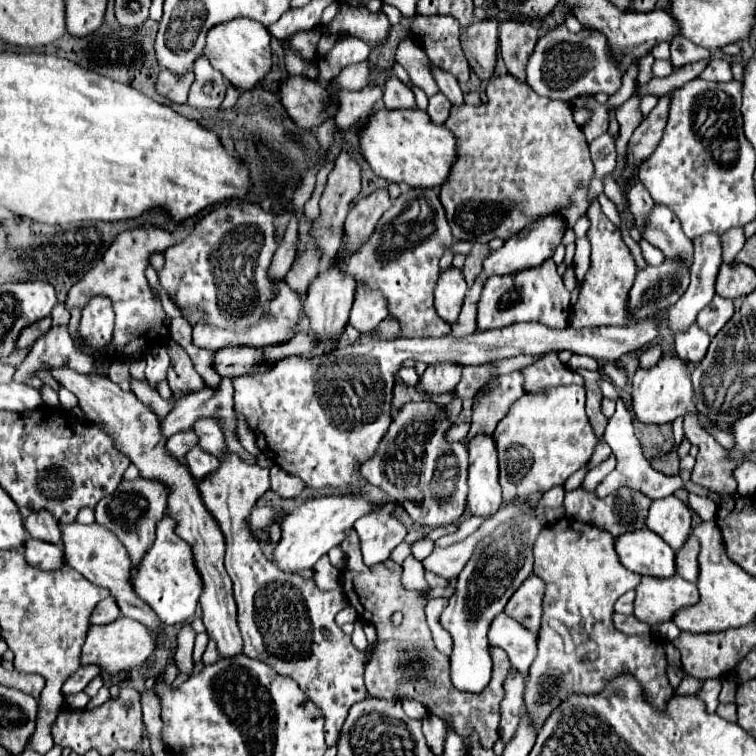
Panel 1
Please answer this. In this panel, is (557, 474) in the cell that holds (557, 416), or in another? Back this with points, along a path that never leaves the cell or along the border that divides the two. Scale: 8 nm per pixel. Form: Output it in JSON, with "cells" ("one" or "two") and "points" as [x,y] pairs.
{"cells":"one","points":[[558,444],[553,462]]}

